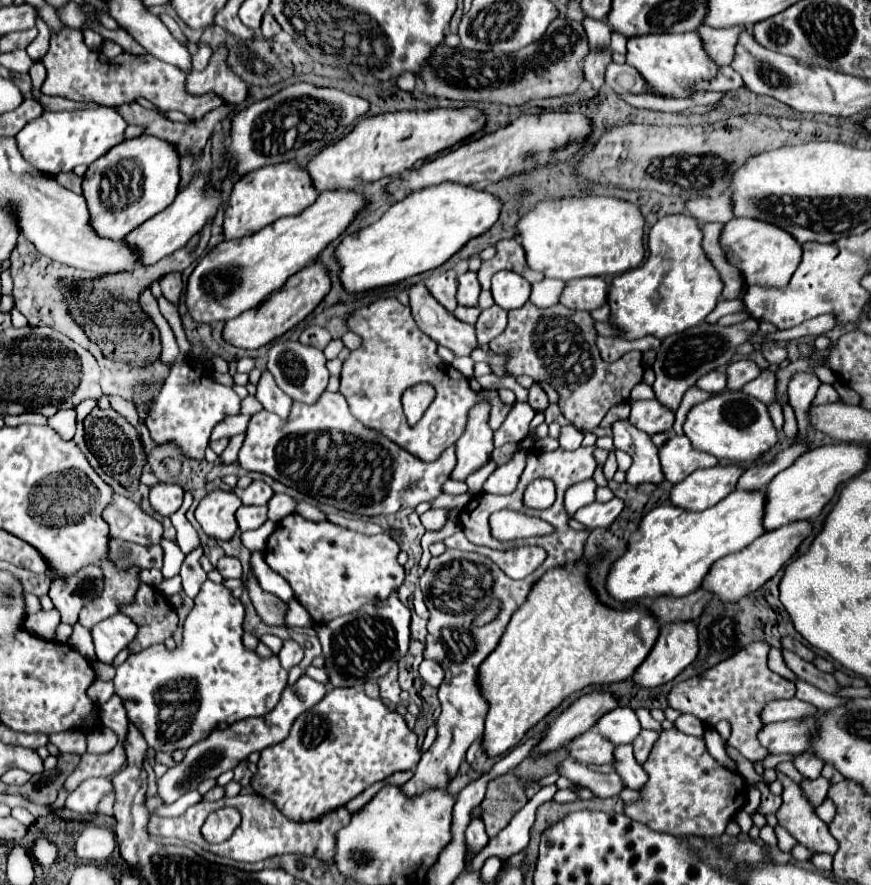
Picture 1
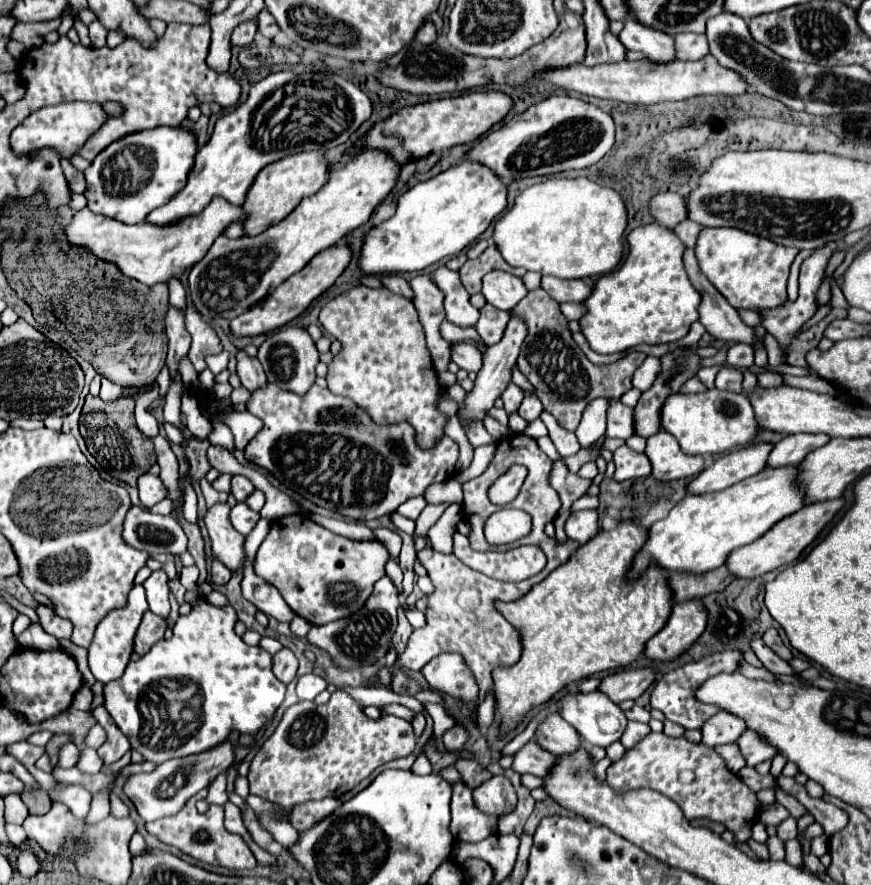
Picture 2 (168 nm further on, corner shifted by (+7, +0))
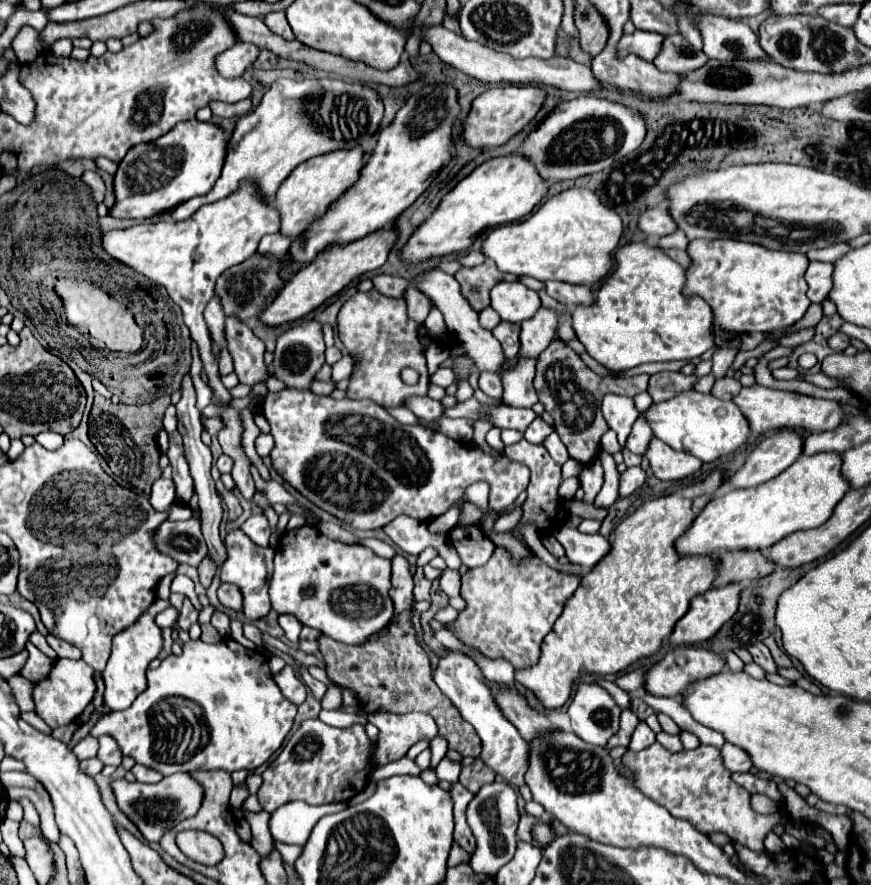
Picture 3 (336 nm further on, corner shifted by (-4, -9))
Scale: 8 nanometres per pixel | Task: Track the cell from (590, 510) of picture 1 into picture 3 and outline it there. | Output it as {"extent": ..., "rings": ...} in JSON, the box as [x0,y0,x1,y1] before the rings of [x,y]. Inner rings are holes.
{"extent":[553,525,611,569],"rings":[[[561,525],[559,529],[555,529],[553,535],[565,547],[565,555],[567,555],[569,563],[581,565],[587,569],[593,569],[611,549],[609,541],[603,535],[599,535],[599,533],[585,535],[567,525]]]}

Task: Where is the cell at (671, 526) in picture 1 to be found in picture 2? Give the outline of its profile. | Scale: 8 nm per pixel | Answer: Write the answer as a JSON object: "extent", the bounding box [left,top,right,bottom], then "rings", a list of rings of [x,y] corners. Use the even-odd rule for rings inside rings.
{"extent":[626,466,802,582],"rings":[[[796,466],[762,470],[722,492],[708,496],[684,496],[666,518],[648,528],[648,540],[634,556],[626,580],[636,582],[652,564],[666,572],[684,574],[704,574],[720,568],[734,548],[758,540],[778,520],[802,508],[802,498],[794,488],[794,476]]]}

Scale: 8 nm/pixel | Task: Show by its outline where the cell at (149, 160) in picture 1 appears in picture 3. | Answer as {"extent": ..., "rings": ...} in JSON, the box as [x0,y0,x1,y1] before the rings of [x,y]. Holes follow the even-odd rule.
{"extent":[111,119,229,219],"rings":[[[197,119],[177,123],[169,133],[155,143],[141,143],[133,147],[119,163],[115,173],[117,203],[111,209],[113,217],[149,219],[191,197],[205,195],[221,175],[225,163],[229,137],[215,123],[203,123]]]}

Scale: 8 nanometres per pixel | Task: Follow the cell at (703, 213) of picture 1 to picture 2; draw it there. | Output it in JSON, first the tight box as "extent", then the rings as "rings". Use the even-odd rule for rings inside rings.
{"extent":[650,192,688,228],"rings":[[[662,192],[650,200],[650,212],[658,224],[666,228],[676,228],[688,218],[686,198],[676,192]]]}

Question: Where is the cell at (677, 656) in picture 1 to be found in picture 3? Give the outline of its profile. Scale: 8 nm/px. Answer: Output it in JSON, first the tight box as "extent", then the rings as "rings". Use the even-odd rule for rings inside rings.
{"extent":[669,583,743,645],"rings":[[[731,583],[711,587],[709,591],[693,597],[689,611],[675,625],[669,641],[675,645],[689,645],[711,639],[723,627],[723,623],[735,615],[741,591],[743,587],[739,583]]]}

